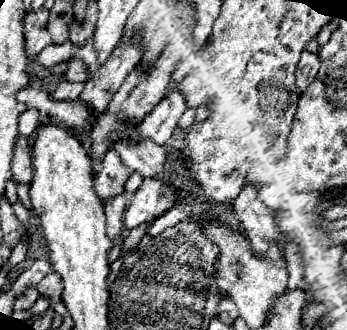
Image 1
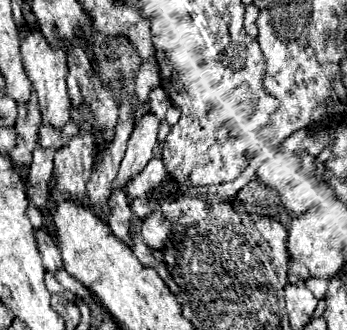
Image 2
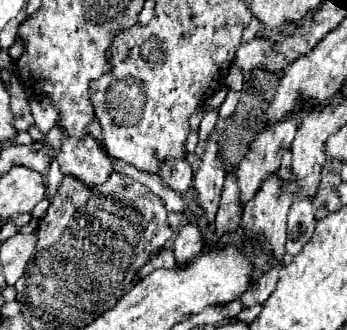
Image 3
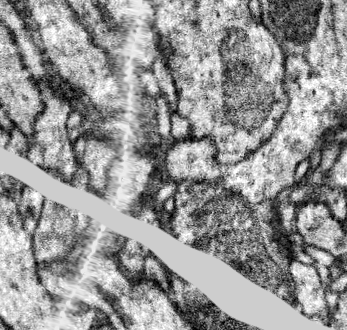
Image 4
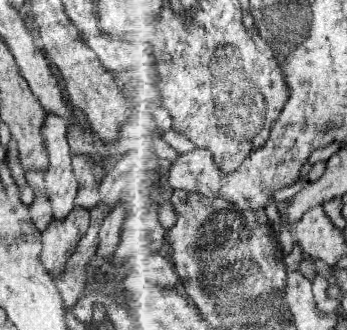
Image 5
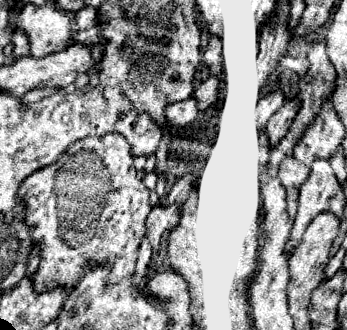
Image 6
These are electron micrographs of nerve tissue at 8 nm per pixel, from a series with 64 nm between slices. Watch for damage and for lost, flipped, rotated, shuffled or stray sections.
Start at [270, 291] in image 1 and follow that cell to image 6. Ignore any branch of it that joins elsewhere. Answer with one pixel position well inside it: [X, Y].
[47, 27]

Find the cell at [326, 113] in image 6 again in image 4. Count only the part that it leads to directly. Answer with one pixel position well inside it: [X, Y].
[61, 224]

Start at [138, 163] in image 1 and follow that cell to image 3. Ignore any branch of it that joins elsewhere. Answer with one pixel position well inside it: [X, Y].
[175, 174]

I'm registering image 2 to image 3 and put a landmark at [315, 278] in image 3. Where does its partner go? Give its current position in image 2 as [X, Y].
[10, 236]

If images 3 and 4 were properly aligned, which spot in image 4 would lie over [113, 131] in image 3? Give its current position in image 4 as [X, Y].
[249, 133]

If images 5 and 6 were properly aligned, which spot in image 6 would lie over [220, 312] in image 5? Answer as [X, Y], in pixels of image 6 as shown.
[178, 5]

